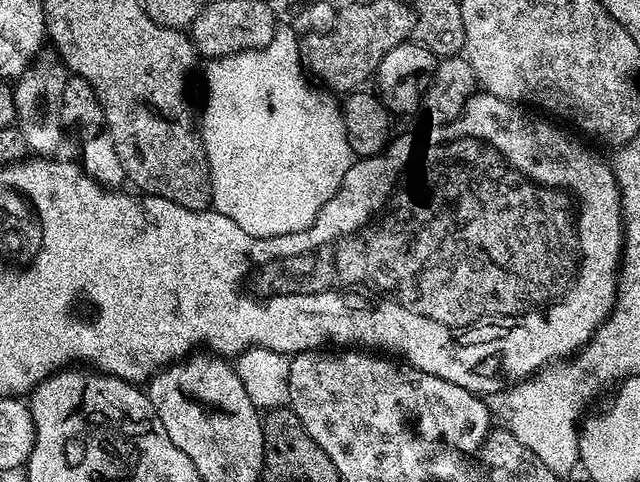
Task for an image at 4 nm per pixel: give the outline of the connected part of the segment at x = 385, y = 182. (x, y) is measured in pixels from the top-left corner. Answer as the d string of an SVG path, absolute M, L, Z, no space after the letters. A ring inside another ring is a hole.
M486 91L472 95L458 119L449 124L429 127L429 132L421 136L400 136L397 140L395 137L386 153L357 159L350 170L346 170L341 188L320 208L316 222L306 230L281 236L251 236L242 230L242 226L238 226L238 222L230 222L230 218L220 212L186 210L157 196L145 195L144 201L139 204L134 197L127 196L124 190L105 187L89 176L79 163L71 164L68 160L28 158L20 162L20 172L16 172L16 176L20 176L20 184L24 184L24 188L32 188L32 192L36 192L40 208L48 208L48 224L44 224L48 232L60 232L60 228L64 228L64 232L88 232L88 240L92 240L88 248L92 248L92 252L88 252L88 248L60 248L60 252L68 252L68 256L76 252L76 256L88 256L88 260L96 260L96 264L104 264L104 260L112 260L112 256L120 252L120 268L108 268L108 276L112 276L112 316L124 316L124 320L128 320L128 324L132 324L132 328L144 336L144 340L140 340L140 352L132 356L132 360L140 364L140 368L136 368L136 382L147 381L157 370L173 362L183 361L189 353L201 346L217 356L235 358L250 347L295 354L319 349L327 345L324 344L327 340L333 340L336 346L363 346L368 350L383 350L397 357L405 356L400 358L411 367L438 378L446 378L446 382L454 382L454 386L462 386L477 394L495 394L504 391L506 385L519 384L521 380L535 376L541 368L553 362L563 361L579 353L592 339L593 334L603 326L604 319L612 312L616 298L616 278L624 250L620 187L616 184L611 163L600 156L592 156L590 149L583 148L562 129L551 128L546 121L535 120L524 112L527 111L523 107L491 96ZM508 224L510 232L514 230L514 236L510 234L510 238L520 240L518 244L510 244L512 248L506 248L504 240L504 230Z

